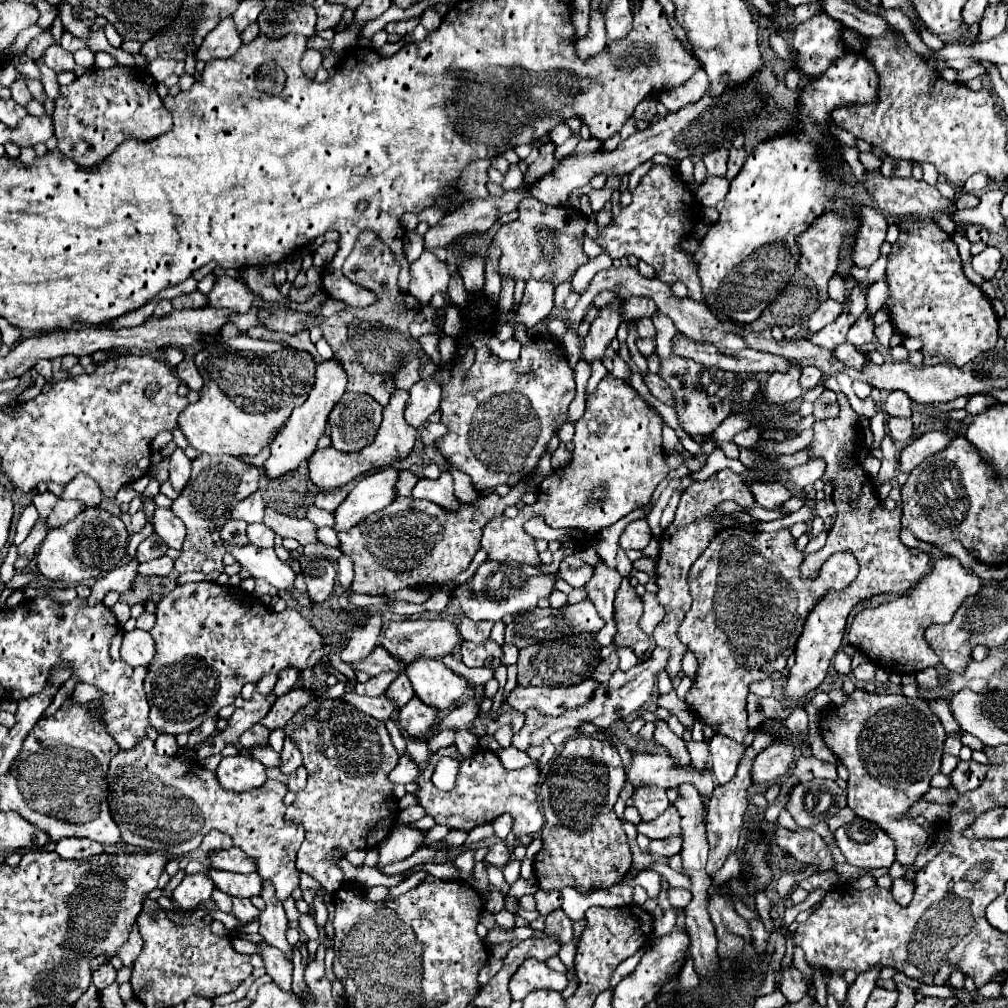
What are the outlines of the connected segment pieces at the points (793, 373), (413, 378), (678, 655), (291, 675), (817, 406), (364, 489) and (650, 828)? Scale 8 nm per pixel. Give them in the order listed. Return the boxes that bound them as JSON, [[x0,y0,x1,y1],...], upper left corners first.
[[763,367,801,407],[393,359,419,391],[653,469,755,679],[273,667,299,697],[813,389,839,420],[333,467,399,531],[637,805,681,839]]

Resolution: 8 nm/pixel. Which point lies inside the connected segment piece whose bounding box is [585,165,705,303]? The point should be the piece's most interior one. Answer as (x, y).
(662, 213)

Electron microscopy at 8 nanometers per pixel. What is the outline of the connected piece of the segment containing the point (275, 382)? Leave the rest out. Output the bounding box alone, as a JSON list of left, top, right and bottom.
[177,349,315,455]

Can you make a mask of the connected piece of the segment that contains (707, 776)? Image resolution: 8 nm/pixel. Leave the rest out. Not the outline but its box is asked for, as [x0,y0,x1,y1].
[627,753,715,795]

